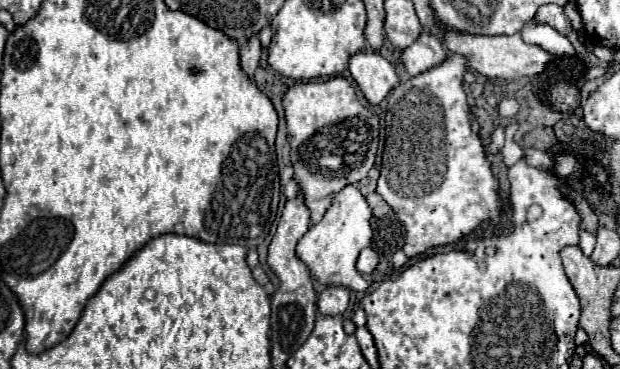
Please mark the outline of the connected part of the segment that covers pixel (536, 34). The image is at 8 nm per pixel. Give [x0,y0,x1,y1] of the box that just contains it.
[520,19,574,55]

